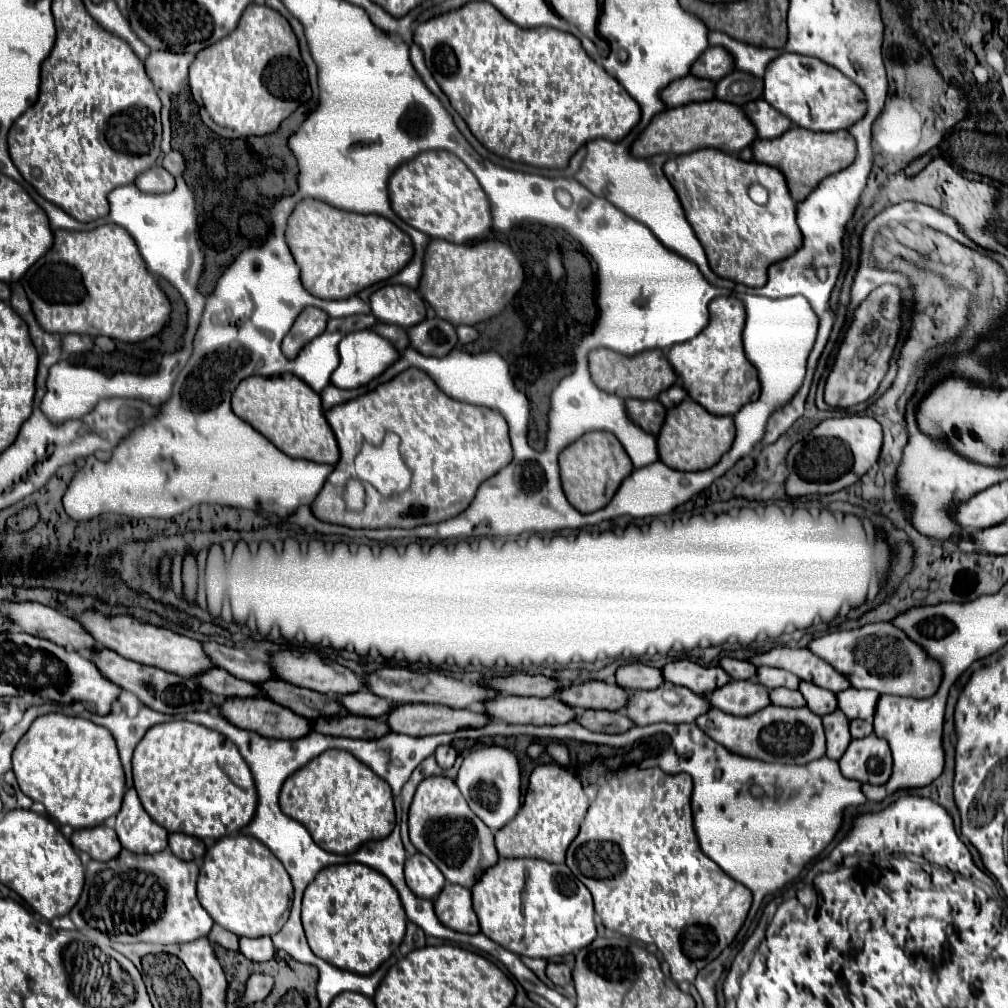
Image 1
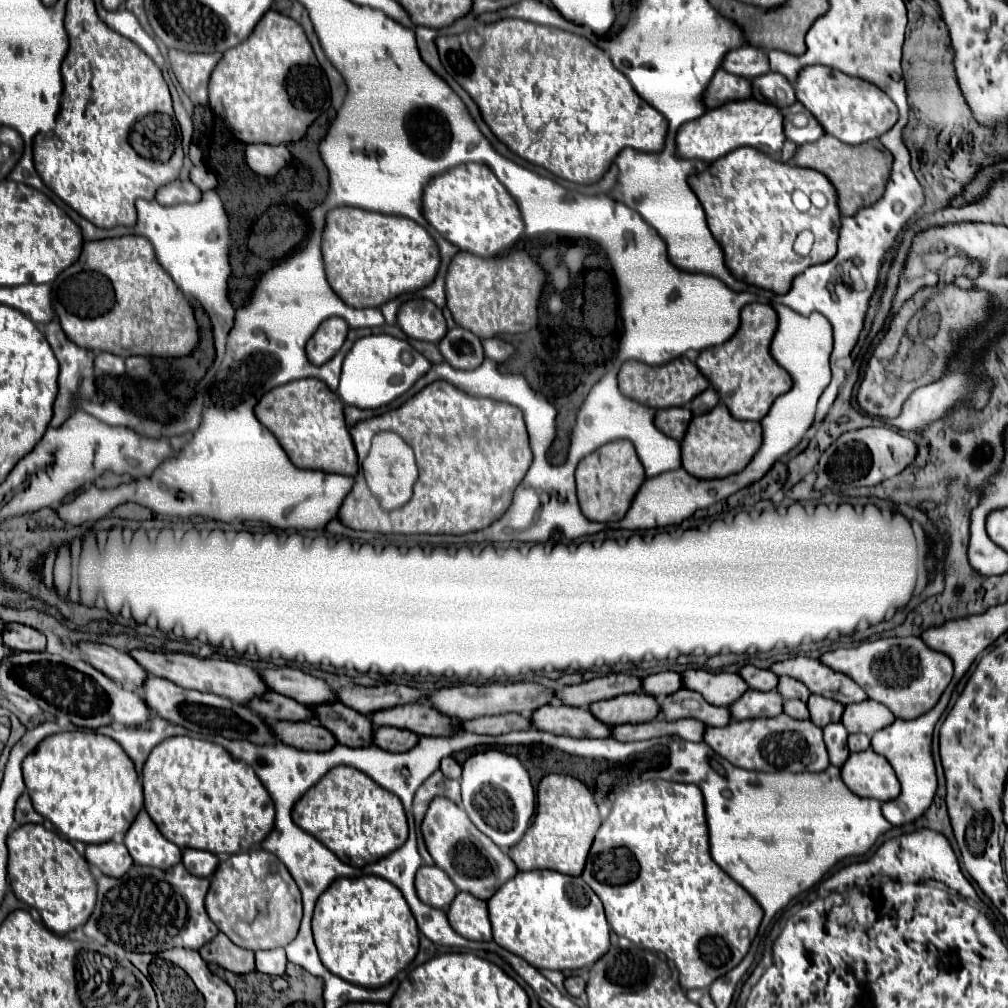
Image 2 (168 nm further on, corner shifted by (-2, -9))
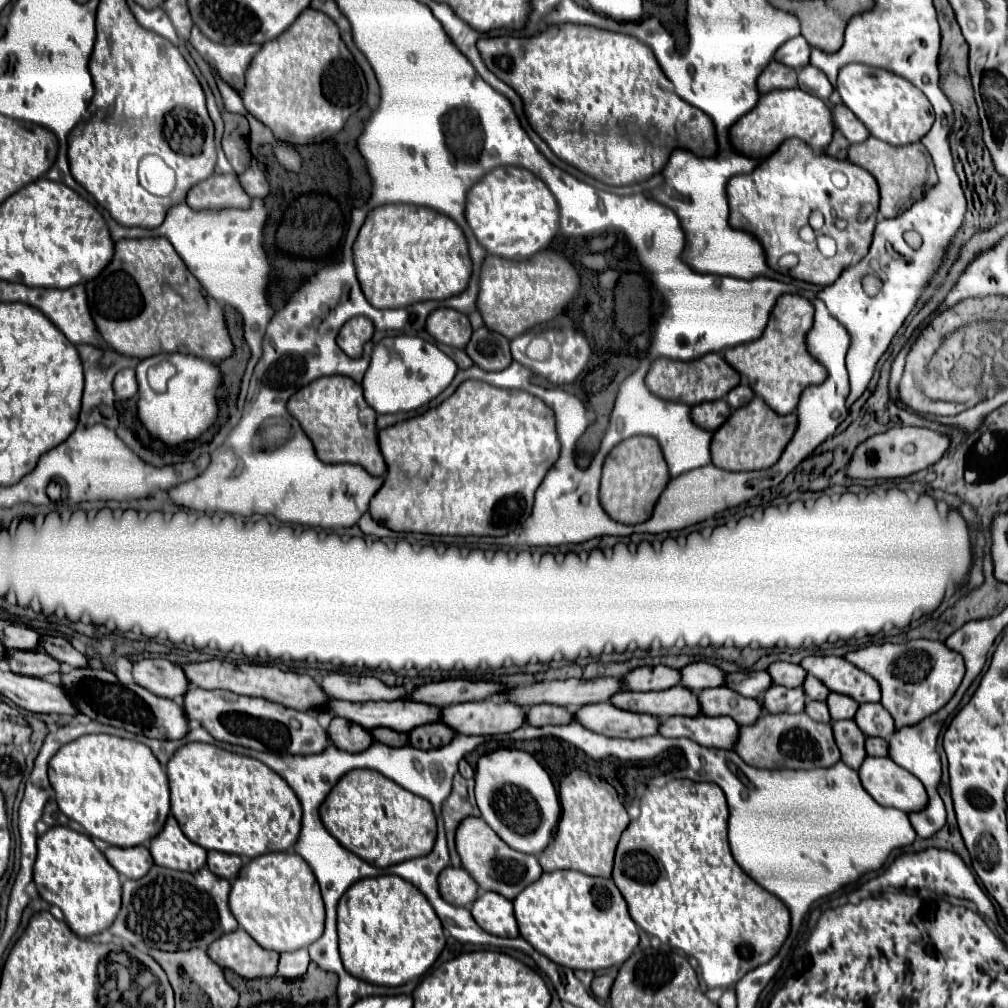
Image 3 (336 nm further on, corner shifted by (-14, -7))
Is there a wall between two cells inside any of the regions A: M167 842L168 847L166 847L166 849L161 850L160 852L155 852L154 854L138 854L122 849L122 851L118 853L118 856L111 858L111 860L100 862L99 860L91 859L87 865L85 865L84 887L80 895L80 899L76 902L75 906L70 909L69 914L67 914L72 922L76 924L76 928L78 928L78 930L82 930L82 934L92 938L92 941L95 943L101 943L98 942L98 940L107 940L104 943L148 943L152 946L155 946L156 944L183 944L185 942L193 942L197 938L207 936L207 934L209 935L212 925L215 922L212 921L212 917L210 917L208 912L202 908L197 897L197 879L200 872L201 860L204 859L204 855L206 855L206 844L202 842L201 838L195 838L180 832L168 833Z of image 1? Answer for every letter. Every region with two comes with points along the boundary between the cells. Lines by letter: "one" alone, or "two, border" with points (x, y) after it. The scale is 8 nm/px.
A: two, border (168, 846), (176, 856), (199, 864)

